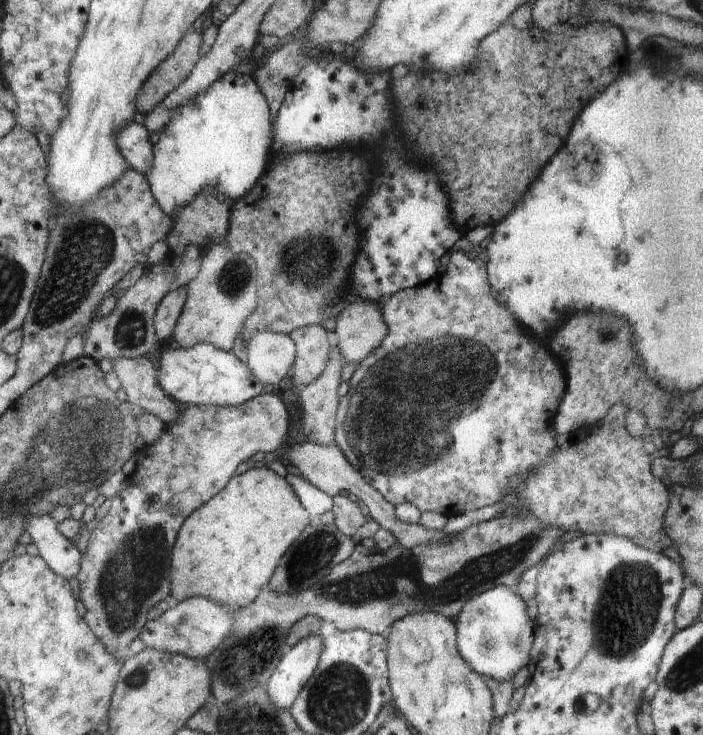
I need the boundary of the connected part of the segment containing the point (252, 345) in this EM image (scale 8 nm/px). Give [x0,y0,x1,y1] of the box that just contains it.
[246,331,294,384]

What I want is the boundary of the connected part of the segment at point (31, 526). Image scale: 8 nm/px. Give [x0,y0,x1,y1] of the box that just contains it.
[26,515,82,578]

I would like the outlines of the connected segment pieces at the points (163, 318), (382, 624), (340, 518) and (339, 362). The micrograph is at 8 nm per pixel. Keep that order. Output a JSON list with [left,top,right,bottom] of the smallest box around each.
[[154,287,187,341],[204,512,560,703],[332,494,373,537],[298,334,345,445]]

